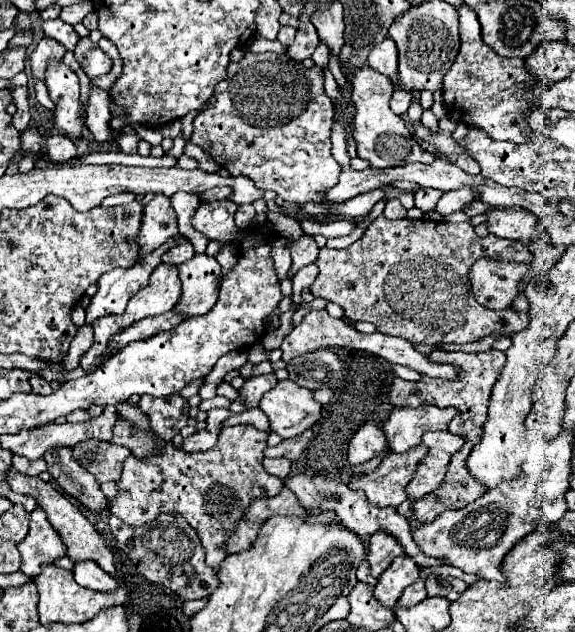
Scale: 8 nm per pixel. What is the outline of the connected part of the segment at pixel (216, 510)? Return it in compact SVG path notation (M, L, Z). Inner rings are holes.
M235 425L225 427L217 445L205 453L185 453L167 443L163 457L147 457L141 461L135 455L129 455L121 479L117 481L117 495L109 509L131 527L145 525L161 513L185 517L205 547L207 565L219 569L219 563L227 557L225 539L239 523L245 507L257 497L277 495L283 489L281 479L263 471L261 463L263 449L267 447L265 439L267 433L253 425Z

